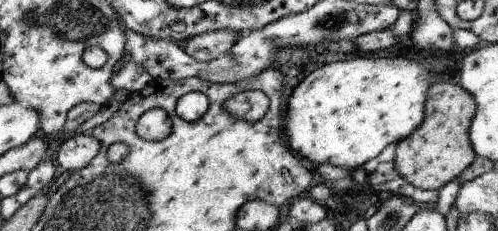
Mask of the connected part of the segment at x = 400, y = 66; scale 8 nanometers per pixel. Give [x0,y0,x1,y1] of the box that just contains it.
[285,54,454,169]

